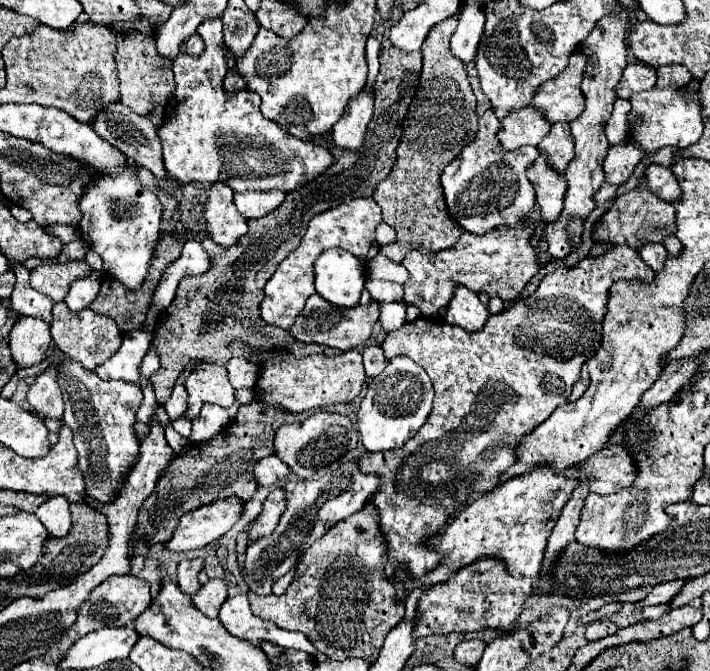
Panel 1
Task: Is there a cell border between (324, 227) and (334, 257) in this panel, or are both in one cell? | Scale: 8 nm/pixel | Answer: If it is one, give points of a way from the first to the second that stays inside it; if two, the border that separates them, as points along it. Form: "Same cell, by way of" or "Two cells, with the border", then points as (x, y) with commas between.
Two cells, with the border (315, 292), (314, 263), (321, 255), (321, 252), (324, 252), (326, 249), (334, 247), (344, 248), (366, 262)

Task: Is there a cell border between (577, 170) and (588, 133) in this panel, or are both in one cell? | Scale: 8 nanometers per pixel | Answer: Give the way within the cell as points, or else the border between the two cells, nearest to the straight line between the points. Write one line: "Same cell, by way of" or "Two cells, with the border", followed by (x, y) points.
Same cell, by way of (588, 146)

